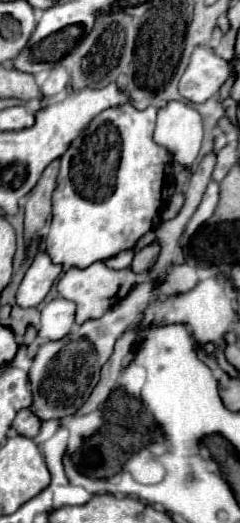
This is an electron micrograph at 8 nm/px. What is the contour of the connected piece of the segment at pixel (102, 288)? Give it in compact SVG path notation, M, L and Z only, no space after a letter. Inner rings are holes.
M94 262L88 268L68 268L64 272L64 276L58 282L58 294L66 300L76 302L78 310L76 310L76 324L84 324L90 318L100 318L108 308L112 308L116 302L120 302L122 298L122 288L124 288L124 296L134 288L134 284L138 284L138 276L126 268L126 270L110 270L104 262Z

